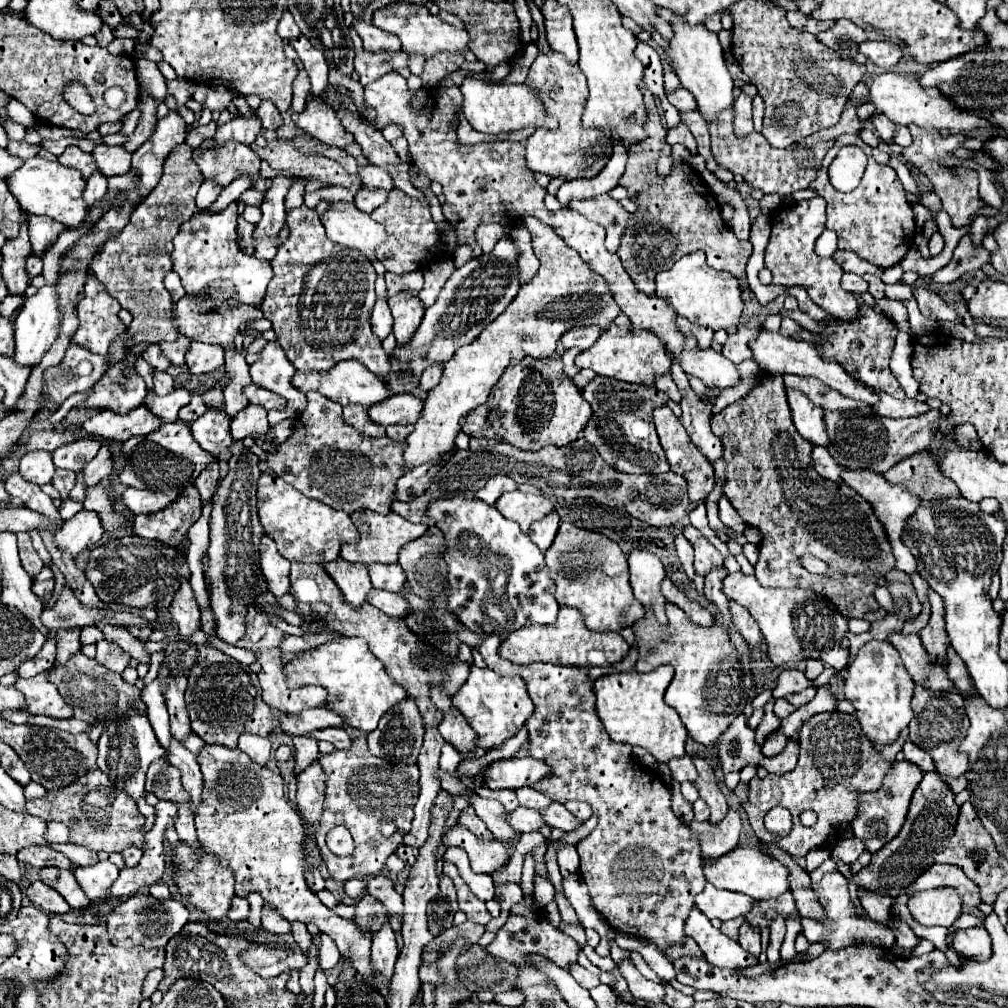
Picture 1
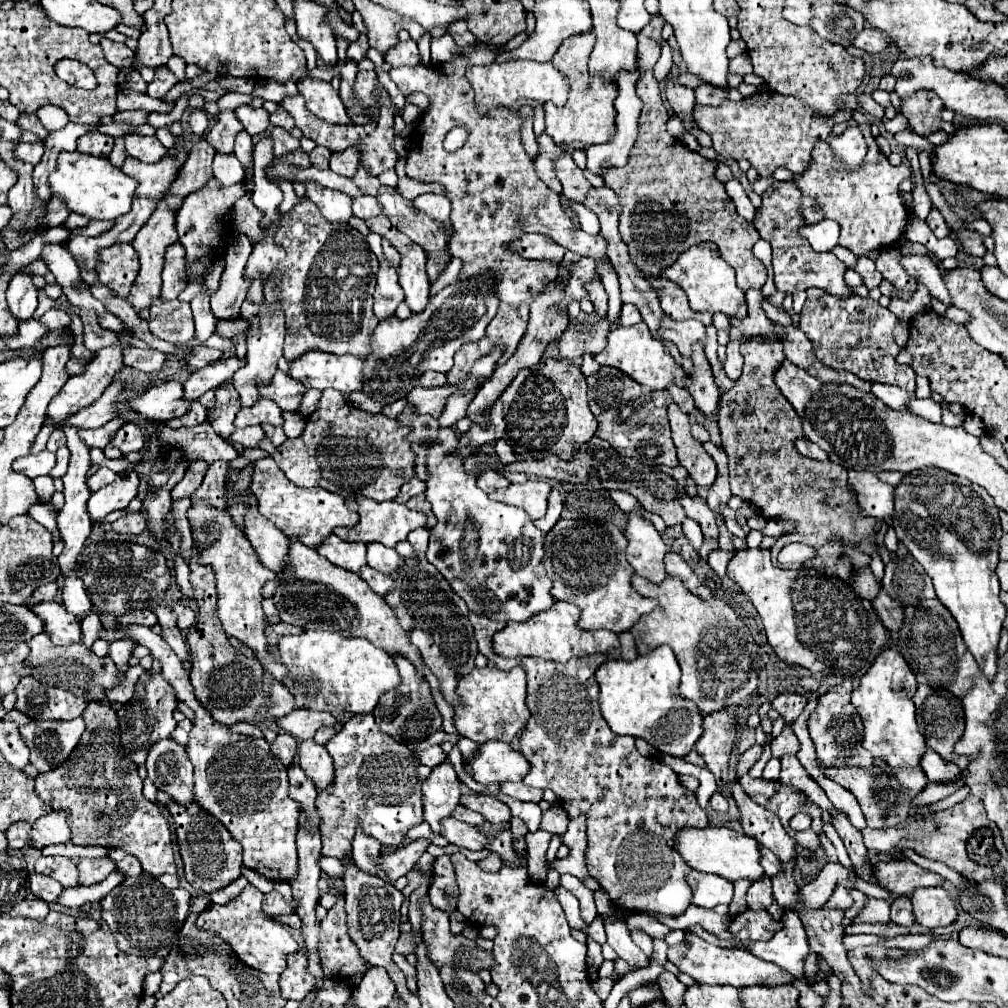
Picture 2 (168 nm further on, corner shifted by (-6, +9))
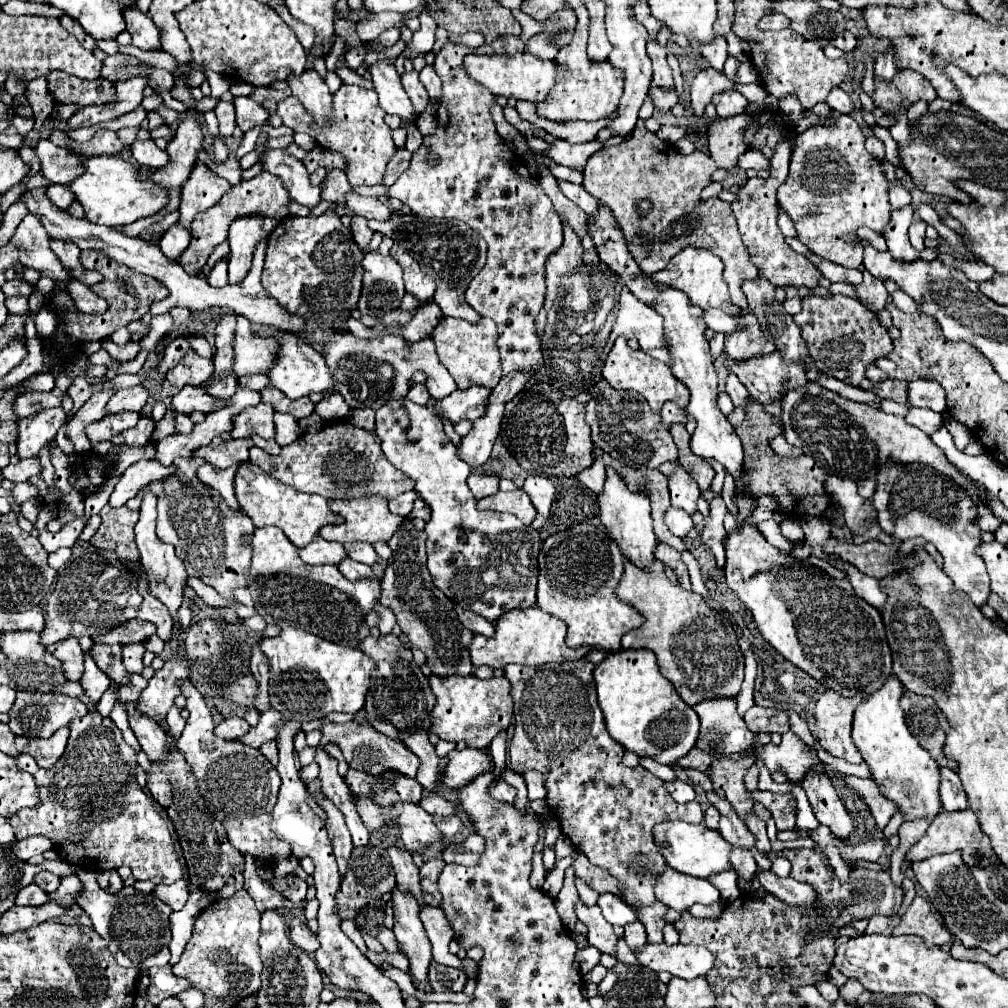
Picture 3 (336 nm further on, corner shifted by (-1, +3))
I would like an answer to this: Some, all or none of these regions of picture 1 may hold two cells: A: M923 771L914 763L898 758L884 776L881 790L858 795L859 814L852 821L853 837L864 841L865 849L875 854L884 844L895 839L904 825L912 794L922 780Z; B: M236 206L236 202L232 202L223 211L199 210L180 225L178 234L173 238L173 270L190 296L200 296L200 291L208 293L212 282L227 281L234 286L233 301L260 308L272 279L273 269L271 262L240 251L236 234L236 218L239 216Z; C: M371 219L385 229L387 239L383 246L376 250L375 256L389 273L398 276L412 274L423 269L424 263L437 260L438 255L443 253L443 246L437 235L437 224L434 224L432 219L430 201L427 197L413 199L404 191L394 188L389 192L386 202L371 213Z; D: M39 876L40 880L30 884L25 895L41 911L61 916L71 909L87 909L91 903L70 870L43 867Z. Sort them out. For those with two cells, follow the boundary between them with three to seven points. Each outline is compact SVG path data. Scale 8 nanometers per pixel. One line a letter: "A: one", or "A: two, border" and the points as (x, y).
A: one
B: one
C: one
D: two, border (39, 881), (41, 880), (51, 886), (71, 908)

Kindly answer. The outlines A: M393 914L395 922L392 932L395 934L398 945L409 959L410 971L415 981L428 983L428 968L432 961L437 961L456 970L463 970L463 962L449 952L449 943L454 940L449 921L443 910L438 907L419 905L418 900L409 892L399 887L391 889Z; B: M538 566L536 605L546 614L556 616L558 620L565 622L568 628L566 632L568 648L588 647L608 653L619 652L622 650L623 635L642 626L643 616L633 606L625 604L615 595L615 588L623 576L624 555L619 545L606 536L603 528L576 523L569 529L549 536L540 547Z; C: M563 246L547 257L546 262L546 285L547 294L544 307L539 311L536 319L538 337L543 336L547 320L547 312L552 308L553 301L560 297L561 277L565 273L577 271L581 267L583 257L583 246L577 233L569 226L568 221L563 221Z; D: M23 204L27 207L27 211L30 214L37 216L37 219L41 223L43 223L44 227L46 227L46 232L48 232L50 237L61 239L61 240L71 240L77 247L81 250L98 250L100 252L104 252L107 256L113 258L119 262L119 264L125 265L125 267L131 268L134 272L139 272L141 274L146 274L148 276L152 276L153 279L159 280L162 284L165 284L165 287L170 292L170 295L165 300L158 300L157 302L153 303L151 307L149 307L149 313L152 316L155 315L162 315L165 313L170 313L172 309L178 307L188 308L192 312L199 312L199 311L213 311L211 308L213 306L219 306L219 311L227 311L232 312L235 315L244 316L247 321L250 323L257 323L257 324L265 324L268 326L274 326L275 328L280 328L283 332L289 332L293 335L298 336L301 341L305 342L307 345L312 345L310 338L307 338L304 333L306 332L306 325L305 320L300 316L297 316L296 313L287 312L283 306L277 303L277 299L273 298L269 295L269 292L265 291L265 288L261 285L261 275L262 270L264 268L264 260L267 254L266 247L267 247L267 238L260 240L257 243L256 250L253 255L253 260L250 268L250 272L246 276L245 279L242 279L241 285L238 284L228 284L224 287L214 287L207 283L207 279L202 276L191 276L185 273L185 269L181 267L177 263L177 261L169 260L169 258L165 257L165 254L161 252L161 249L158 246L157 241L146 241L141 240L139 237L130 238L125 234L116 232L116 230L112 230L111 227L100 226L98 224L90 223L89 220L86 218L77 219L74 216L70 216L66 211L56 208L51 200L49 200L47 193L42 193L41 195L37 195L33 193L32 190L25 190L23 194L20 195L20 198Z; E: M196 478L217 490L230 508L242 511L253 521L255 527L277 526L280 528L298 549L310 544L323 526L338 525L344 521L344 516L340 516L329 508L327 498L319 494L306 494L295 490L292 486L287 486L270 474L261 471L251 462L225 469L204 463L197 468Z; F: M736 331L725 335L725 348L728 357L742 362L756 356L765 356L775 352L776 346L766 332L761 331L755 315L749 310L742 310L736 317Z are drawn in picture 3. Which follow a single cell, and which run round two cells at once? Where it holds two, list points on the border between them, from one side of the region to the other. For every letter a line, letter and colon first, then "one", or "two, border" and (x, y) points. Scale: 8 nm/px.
A: two, border (422, 906), (418, 911), (418, 918), (430, 943), (432, 960)
B: one
C: one
D: one
E: two, border (238, 465), (233, 477), (233, 488), (234, 498), (240, 510)
F: one

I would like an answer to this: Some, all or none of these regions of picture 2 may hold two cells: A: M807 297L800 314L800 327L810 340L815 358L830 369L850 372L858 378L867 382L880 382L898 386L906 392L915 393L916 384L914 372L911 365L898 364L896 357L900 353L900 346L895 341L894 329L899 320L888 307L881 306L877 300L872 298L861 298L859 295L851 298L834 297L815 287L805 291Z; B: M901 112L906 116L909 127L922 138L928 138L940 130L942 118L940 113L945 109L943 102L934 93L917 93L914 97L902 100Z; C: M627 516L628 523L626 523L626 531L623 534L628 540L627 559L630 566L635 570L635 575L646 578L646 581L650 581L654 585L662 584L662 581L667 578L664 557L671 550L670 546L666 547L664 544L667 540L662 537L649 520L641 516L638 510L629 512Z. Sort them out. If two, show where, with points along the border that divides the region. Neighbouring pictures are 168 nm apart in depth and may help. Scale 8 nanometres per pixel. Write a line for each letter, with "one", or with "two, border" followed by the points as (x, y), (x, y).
A: one
B: one
C: one

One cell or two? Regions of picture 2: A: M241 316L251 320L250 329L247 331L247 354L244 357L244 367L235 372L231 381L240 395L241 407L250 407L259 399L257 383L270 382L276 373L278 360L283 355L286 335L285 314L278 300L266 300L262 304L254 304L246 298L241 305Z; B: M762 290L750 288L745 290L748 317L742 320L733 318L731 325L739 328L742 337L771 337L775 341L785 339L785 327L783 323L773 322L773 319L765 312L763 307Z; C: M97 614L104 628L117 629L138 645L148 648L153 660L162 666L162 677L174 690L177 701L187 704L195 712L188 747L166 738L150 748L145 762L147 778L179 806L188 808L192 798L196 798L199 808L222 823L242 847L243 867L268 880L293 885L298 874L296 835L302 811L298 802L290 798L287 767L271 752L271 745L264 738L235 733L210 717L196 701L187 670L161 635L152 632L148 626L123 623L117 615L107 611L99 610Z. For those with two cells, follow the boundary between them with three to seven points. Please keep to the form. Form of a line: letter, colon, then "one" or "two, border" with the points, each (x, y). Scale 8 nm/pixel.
A: one
B: one
C: two, border (186, 747), (185, 750), (189, 762), (193, 766), (194, 797)

